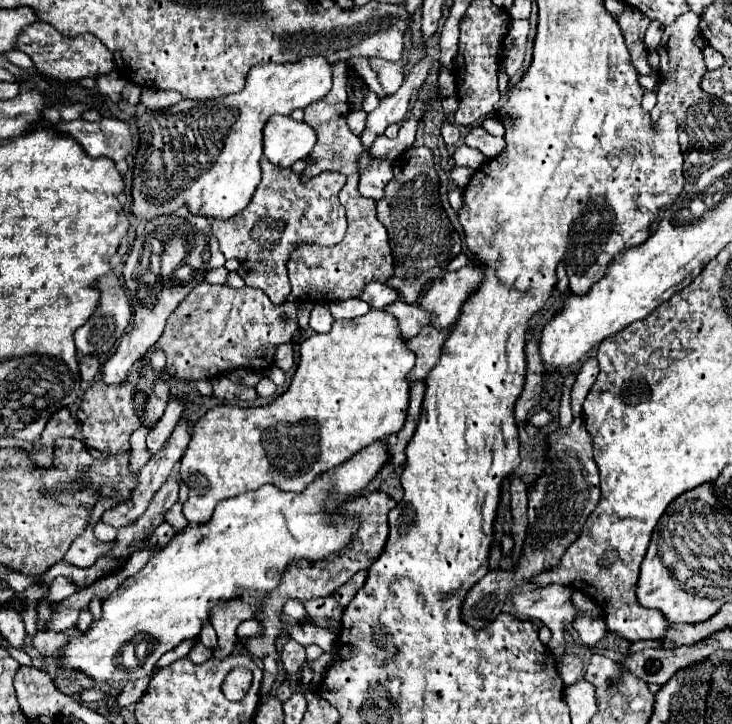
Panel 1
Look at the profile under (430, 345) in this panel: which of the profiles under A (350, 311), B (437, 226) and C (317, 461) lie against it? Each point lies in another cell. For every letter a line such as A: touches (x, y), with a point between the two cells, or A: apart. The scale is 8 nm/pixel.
A: apart
B: apart
C: touches (415, 360)

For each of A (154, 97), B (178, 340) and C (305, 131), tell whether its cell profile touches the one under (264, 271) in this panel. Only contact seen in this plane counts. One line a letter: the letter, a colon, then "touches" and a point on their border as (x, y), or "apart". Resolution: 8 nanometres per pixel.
A: apart
B: touches (266, 295)
C: touches (274, 163)

